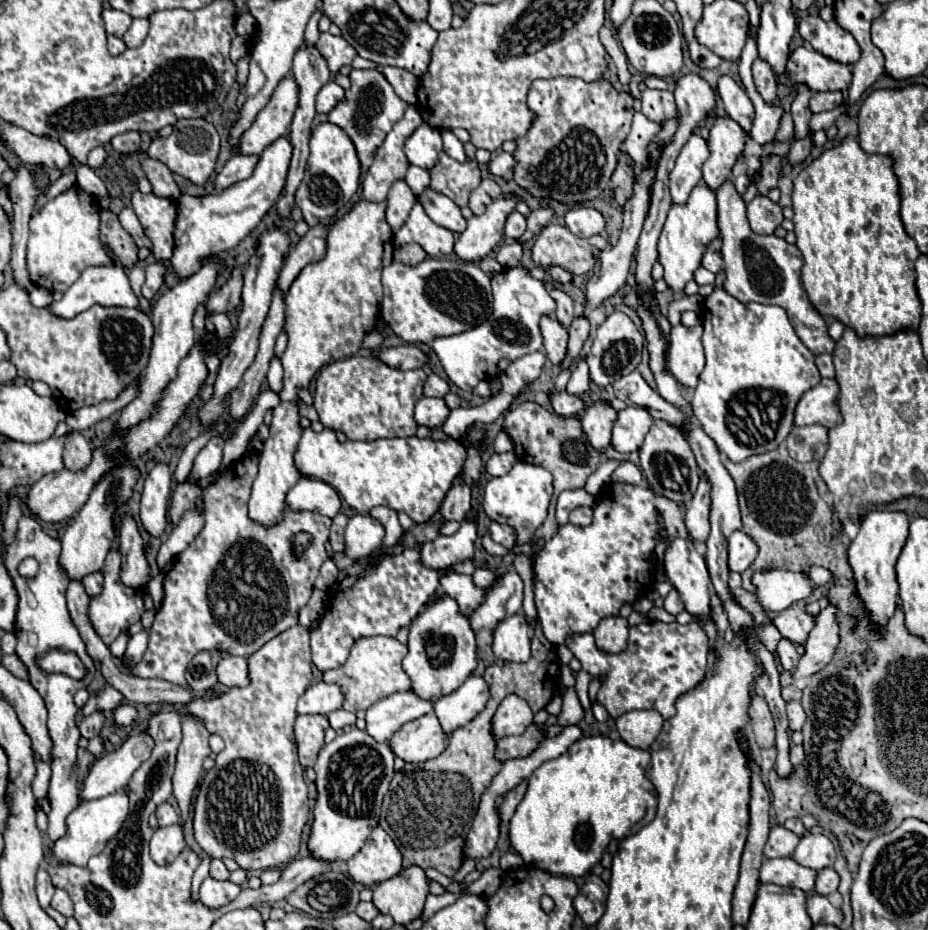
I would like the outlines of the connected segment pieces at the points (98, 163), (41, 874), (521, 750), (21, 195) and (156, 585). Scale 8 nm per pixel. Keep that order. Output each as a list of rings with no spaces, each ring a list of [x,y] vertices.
[[[95,147],[91,153],[89,153],[89,167],[91,169],[99,169],[103,167],[107,161],[107,151],[103,147]]]
[[[39,869],[39,871],[37,871],[37,897],[39,897],[39,905],[41,905],[43,909],[49,907],[51,897],[53,897],[53,891],[55,891],[55,887],[53,887],[53,883],[51,883],[49,873],[47,873],[45,869]]]
[[[529,725],[527,731],[523,735],[517,737],[503,737],[497,741],[497,749],[495,749],[495,757],[499,761],[507,761],[507,759],[515,759],[515,757],[527,757],[543,737],[553,735],[553,729],[549,729],[547,735],[541,735],[541,727],[539,725]]]
[[[25,167],[17,169],[17,177],[9,185],[9,195],[15,209],[13,221],[13,245],[11,245],[11,269],[15,283],[23,287],[23,291],[31,291],[35,285],[27,275],[27,237],[29,237],[29,219],[35,199],[39,197],[39,189],[33,185],[33,177]]]
[[[155,573],[153,575],[153,579],[151,579],[151,583],[147,585],[147,591],[149,591],[149,595],[151,595],[151,599],[153,599],[153,603],[155,603],[155,609],[159,609],[161,607],[161,599],[163,599],[163,573]]]

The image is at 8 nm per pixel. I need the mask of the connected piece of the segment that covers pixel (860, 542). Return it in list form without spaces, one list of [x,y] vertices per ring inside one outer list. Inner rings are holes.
[[[873,509],[861,519],[857,537],[849,545],[849,565],[853,567],[857,579],[857,595],[863,599],[869,617],[883,627],[885,621],[897,607],[899,583],[895,575],[895,565],[909,535],[909,515],[903,511],[883,511]]]

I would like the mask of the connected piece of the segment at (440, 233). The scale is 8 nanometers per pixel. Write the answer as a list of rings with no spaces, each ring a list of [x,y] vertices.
[[[415,203],[407,223],[394,235],[394,248],[408,243],[419,243],[429,257],[445,257],[453,253],[455,237],[449,229],[435,225],[427,213],[423,211],[421,203]]]

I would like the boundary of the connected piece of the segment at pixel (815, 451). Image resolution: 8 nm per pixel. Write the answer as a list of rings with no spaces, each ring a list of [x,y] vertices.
[[[793,427],[787,437],[789,455],[797,461],[819,461],[827,453],[827,427]]]

